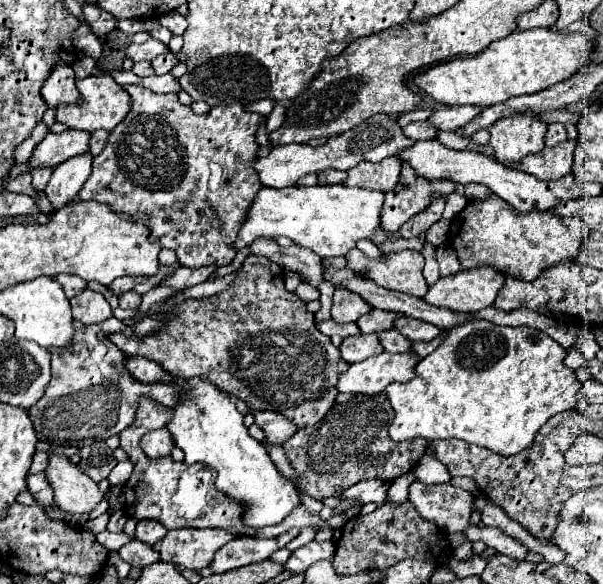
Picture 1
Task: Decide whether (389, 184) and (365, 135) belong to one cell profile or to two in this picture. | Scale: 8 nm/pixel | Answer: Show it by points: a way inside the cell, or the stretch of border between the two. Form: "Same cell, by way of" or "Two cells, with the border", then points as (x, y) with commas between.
Two cells, with the border (347, 172), (349, 170), (352, 170), (352, 167), (357, 167), (361, 162), (379, 163), (380, 161), (387, 159), (388, 157), (398, 156)

